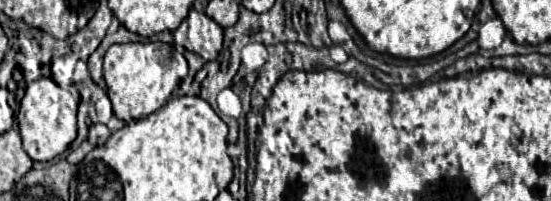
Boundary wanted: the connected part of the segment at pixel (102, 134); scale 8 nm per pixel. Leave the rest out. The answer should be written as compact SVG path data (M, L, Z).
M92 125L90 133L88 133L88 141L96 147L96 145L104 145L106 139L110 137L110 131L106 125Z

